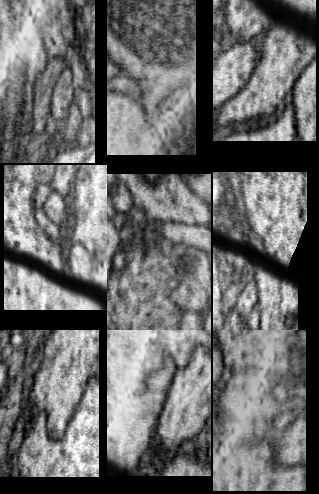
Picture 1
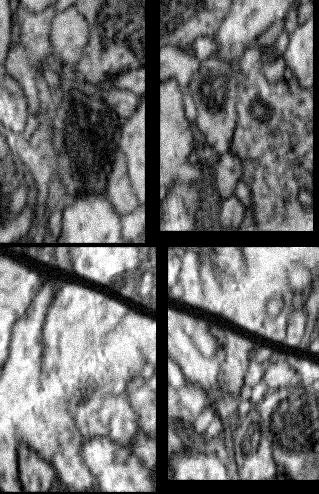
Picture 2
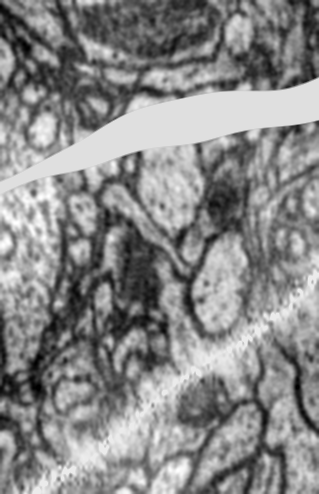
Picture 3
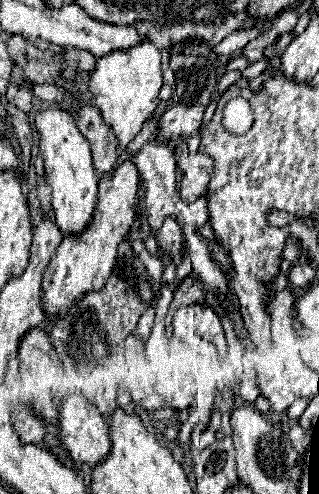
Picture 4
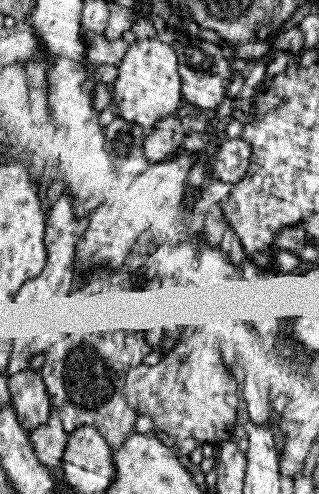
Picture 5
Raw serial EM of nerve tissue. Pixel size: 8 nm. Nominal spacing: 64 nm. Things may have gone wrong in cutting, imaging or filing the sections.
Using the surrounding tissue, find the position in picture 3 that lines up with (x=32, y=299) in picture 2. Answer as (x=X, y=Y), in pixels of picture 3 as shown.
(x=278, y=347)

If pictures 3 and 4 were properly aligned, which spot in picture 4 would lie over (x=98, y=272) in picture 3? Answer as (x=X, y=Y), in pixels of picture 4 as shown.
(x=175, y=208)

